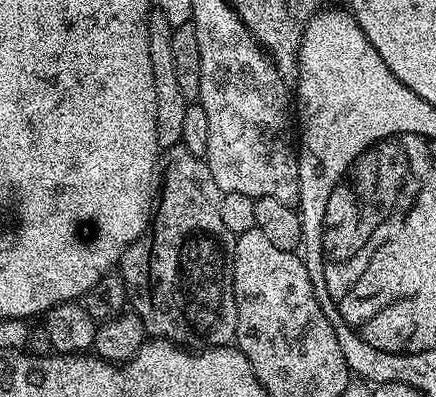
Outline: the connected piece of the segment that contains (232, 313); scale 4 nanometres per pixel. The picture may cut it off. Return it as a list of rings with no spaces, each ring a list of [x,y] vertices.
[[[182,146],[167,149],[161,155],[158,165],[158,199],[154,204],[154,211],[150,221],[150,227],[144,235],[139,236],[131,246],[124,252],[118,265],[120,277],[124,279],[124,285],[128,291],[128,304],[131,311],[137,312],[144,323],[145,333],[149,337],[158,340],[169,340],[172,344],[181,345],[189,350],[203,350],[206,348],[223,348],[231,345],[236,338],[236,327],[238,326],[238,310],[236,309],[236,299],[232,289],[232,246],[234,237],[226,230],[226,225],[222,223],[222,206],[220,197],[222,193],[218,182],[214,182],[214,174],[210,174],[210,166],[207,159],[202,156],[190,154]]]

